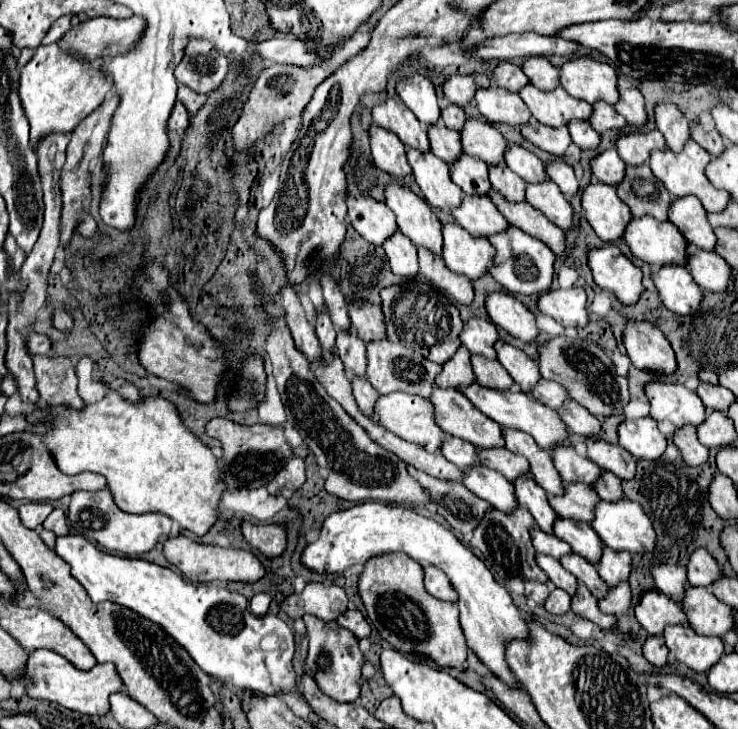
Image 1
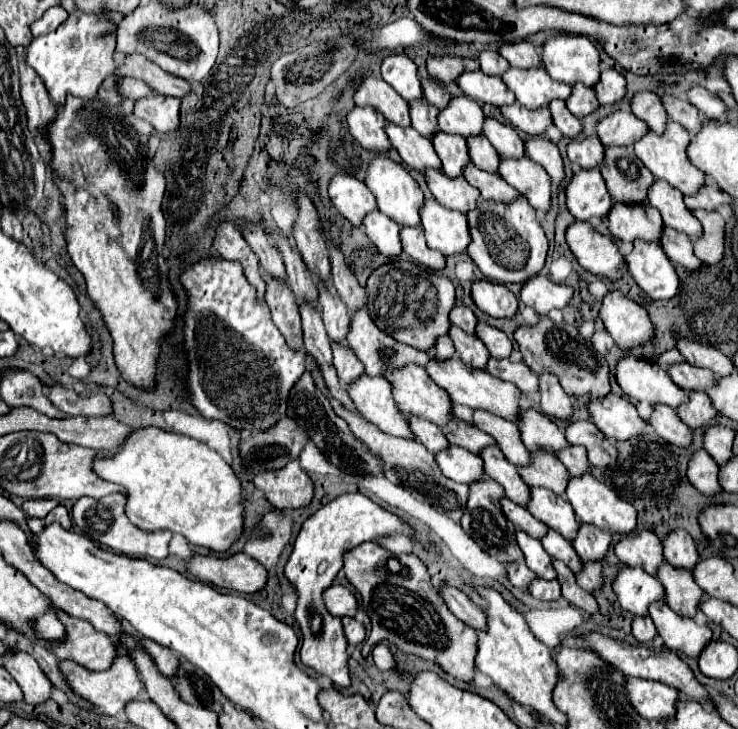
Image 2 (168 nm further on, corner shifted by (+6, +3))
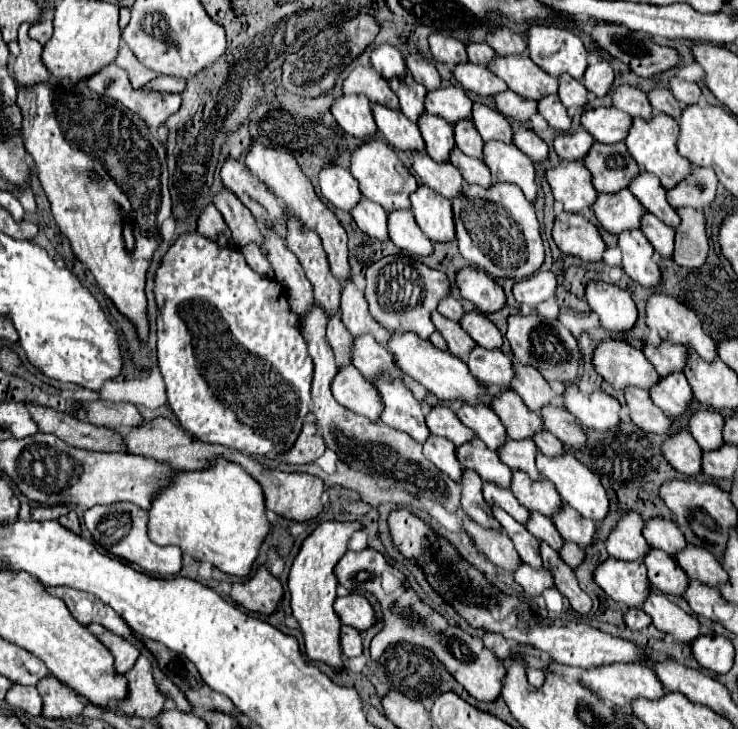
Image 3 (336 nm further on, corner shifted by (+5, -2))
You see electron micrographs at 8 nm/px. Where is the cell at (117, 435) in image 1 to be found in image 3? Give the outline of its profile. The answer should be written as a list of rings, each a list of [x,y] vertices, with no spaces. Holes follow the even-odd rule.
[[[224,456],[198,472],[174,472],[174,480],[152,496],[148,510],[148,536],[154,544],[178,546],[194,560],[210,562],[238,578],[248,576],[268,530],[260,484]]]

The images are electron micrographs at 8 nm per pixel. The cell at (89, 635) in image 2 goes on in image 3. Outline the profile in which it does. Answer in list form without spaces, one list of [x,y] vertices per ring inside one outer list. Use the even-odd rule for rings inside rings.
[[[88,624],[86,628],[88,628],[98,640],[102,640],[102,644],[110,650],[110,654],[114,656],[114,668],[116,668],[118,674],[124,674],[124,672],[128,672],[128,670],[134,666],[134,662],[136,662],[136,658],[138,658],[140,652],[138,652],[130,642],[122,640],[120,636],[114,636],[114,634],[108,632],[106,628],[102,628],[100,624]]]

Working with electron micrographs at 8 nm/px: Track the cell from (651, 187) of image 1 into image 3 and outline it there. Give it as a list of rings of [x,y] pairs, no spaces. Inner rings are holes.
[[[594,142],[584,158],[584,166],[592,172],[594,188],[600,194],[612,194],[630,186],[630,180],[640,174],[636,160],[630,156],[624,142],[600,144]]]

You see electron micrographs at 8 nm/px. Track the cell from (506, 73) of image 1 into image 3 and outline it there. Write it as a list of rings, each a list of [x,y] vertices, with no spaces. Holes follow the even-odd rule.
[[[474,42],[474,44],[468,44],[466,50],[468,50],[468,58],[470,58],[470,62],[474,62],[474,64],[482,64],[482,66],[488,66],[490,58],[496,56],[496,52],[494,52],[488,44],[476,44],[476,42]]]

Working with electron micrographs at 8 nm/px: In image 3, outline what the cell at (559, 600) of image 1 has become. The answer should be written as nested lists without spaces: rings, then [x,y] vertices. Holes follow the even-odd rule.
[[[522,564],[516,572],[514,572],[514,580],[524,588],[524,592],[528,592],[530,596],[540,596],[544,590],[554,586],[552,574],[546,568],[534,570],[528,568],[526,564]]]

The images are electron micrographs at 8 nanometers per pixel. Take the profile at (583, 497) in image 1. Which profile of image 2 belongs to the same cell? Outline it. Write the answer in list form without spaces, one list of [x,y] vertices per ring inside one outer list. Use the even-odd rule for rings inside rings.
[[[549,451],[531,453],[531,461],[527,465],[517,465],[521,479],[529,487],[545,487],[559,495],[565,493],[565,479],[569,479],[569,471],[565,471],[563,463],[557,463],[557,457]]]

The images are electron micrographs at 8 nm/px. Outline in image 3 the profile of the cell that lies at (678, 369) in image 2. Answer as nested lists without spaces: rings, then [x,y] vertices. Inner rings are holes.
[[[666,342],[660,348],[654,348],[648,344],[644,348],[644,354],[660,376],[668,376],[670,372],[684,372],[684,366],[688,360],[688,350],[684,346],[666,344]]]

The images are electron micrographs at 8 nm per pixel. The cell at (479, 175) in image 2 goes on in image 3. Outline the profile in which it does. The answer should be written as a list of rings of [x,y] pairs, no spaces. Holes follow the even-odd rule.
[[[458,148],[452,152],[450,156],[450,162],[460,170],[462,178],[468,182],[468,184],[478,184],[478,186],[484,186],[488,188],[492,184],[492,176],[490,176],[490,170],[486,168],[486,164],[482,164],[482,160],[476,160],[476,158],[470,158],[466,154],[462,154]]]

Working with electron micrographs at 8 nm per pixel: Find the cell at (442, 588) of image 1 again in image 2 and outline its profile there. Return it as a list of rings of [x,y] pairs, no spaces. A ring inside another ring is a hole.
[[[443,585],[441,587],[441,597],[445,599],[447,607],[451,609],[451,613],[461,619],[465,625],[473,627],[475,631],[487,631],[487,617],[483,611],[477,609],[477,605],[459,589],[453,589],[453,587],[447,587]]]

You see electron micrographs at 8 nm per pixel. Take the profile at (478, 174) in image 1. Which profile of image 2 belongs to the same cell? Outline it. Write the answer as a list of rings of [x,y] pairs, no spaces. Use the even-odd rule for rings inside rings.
[[[437,131],[431,137],[431,143],[433,143],[433,147],[435,147],[435,151],[437,151],[439,159],[441,159],[443,173],[451,175],[451,177],[459,177],[461,171],[465,169],[465,163],[471,161],[465,137]]]

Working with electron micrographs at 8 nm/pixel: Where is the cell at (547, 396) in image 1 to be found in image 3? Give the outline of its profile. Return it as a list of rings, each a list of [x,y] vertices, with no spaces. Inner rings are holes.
[[[476,346],[468,356],[470,372],[488,386],[510,388],[514,380],[514,364],[512,358],[506,356],[502,350],[486,350]]]

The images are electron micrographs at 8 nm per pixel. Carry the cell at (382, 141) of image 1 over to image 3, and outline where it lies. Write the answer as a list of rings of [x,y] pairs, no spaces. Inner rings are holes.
[[[340,96],[332,104],[330,112],[336,122],[354,138],[370,140],[378,132],[372,116],[372,104],[366,96]]]

